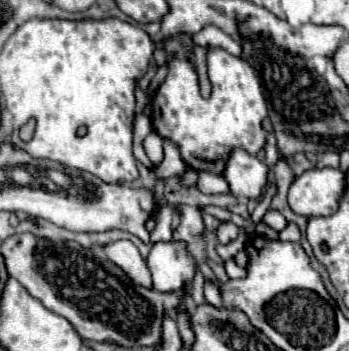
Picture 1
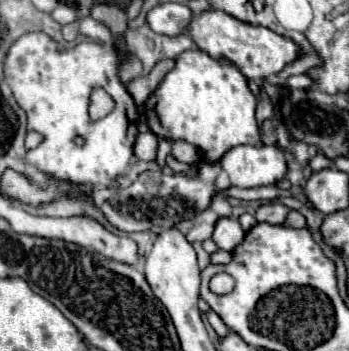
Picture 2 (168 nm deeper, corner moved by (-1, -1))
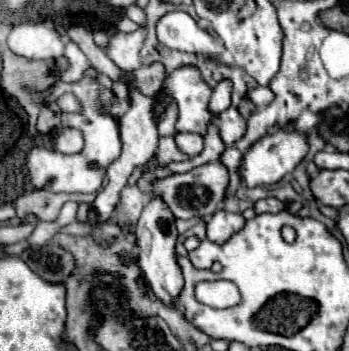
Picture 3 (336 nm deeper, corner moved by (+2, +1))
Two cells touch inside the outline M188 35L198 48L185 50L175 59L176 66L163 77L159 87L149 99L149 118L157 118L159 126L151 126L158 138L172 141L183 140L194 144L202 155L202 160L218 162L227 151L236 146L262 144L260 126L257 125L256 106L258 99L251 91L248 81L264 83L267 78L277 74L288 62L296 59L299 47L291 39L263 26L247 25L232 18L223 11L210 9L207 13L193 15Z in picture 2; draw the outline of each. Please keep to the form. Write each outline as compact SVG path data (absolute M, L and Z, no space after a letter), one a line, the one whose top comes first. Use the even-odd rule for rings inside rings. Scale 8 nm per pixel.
M210 9L207 13L193 15L188 35L198 48L209 54L215 61L229 61L247 81L264 83L267 78L277 74L288 62L296 59L299 47L291 39L263 26L247 25L232 18L223 11Z
M200 48L185 50L175 59L176 66L163 77L159 87L149 99L149 118L157 118L159 126L151 126L158 138L172 141L183 140L194 144L202 155L202 160L218 162L227 151L236 146L262 144L260 126L257 125L256 106L258 99L251 91L248 81L229 61L215 61Z

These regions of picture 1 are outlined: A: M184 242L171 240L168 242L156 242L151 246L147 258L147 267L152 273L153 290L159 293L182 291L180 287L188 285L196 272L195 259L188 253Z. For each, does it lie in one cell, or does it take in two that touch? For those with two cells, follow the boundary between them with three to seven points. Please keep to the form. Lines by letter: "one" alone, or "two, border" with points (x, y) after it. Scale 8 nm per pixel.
A: one

